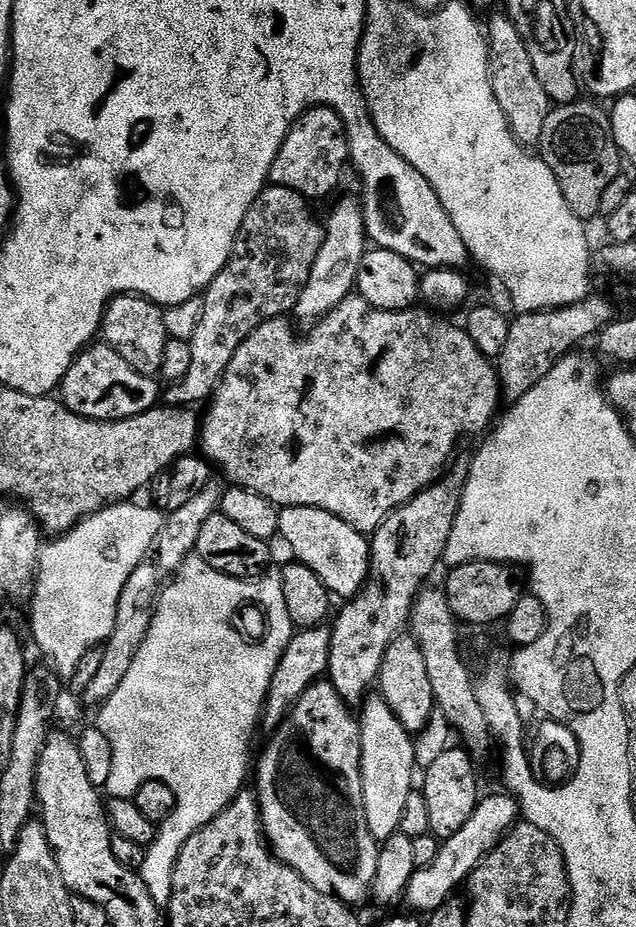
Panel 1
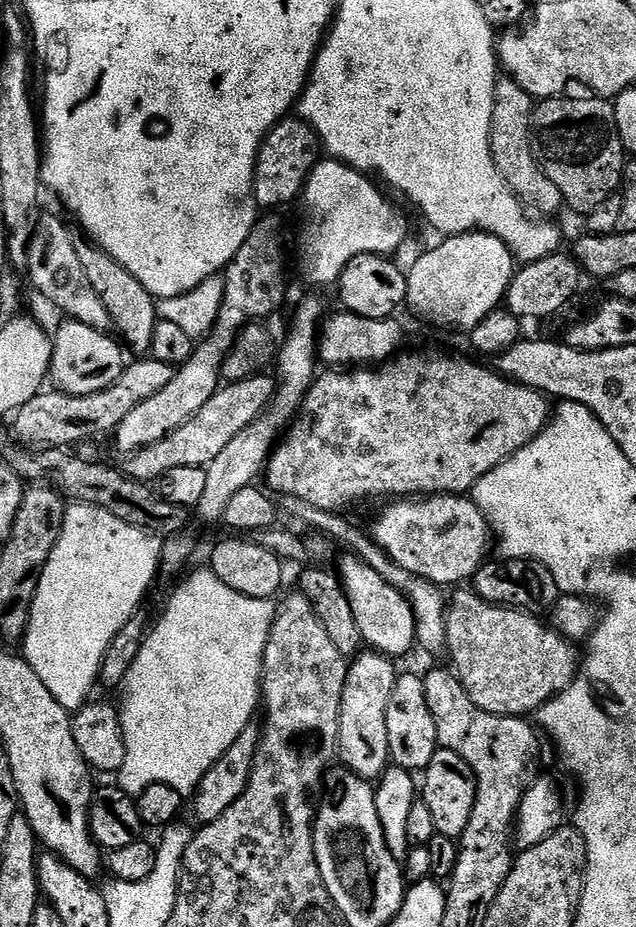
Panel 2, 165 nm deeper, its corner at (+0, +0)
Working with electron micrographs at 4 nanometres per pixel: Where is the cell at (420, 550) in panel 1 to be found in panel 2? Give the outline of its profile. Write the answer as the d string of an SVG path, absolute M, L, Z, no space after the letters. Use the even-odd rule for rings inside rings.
M364 650L349 663L346 680L342 686L342 706L338 714L338 760L355 776L369 782L379 781L390 764L390 742L386 734L386 706L390 706L390 694L398 669L389 657L375 650Z

